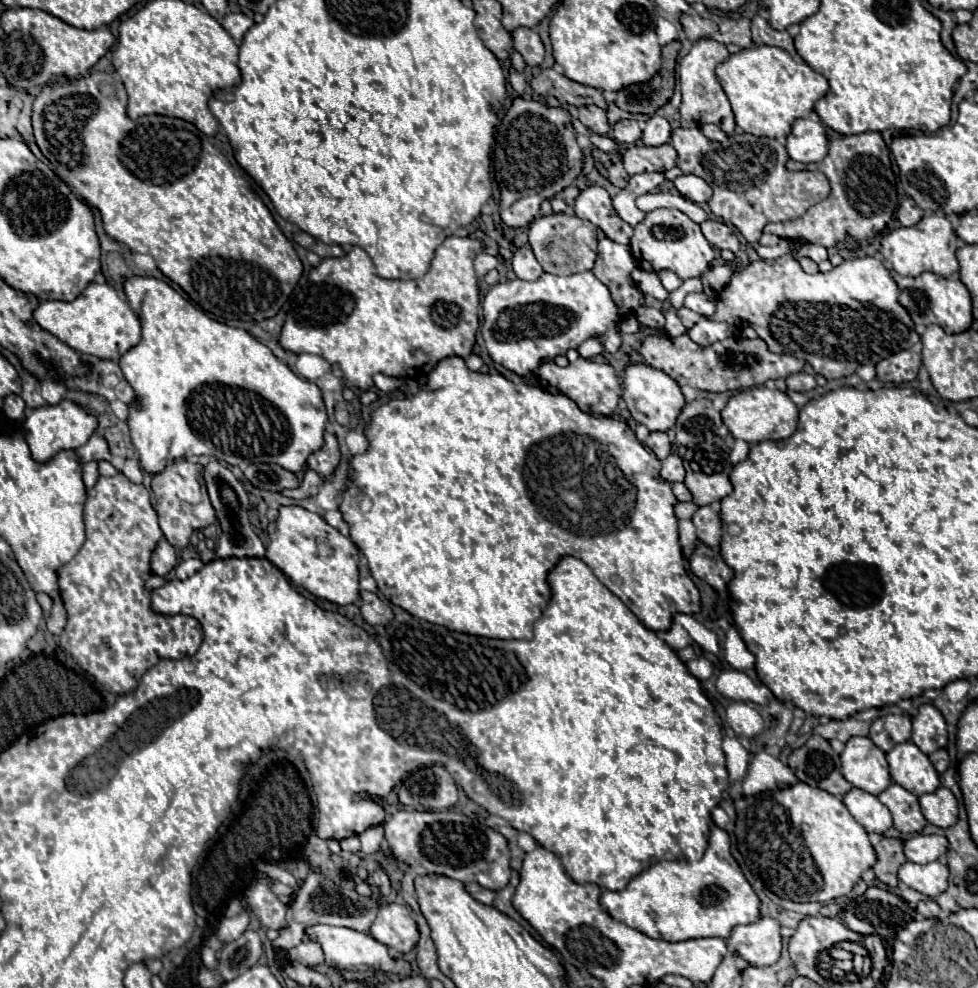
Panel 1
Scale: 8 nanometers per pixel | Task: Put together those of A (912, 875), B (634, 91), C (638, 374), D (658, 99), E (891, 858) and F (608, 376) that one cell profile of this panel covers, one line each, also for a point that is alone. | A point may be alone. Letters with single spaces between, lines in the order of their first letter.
A
B D
C
E
F

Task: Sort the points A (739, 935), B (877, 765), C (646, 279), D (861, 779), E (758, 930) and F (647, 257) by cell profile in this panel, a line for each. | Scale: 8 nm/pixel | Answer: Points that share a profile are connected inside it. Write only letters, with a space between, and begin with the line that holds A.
A E
B D
C
F

